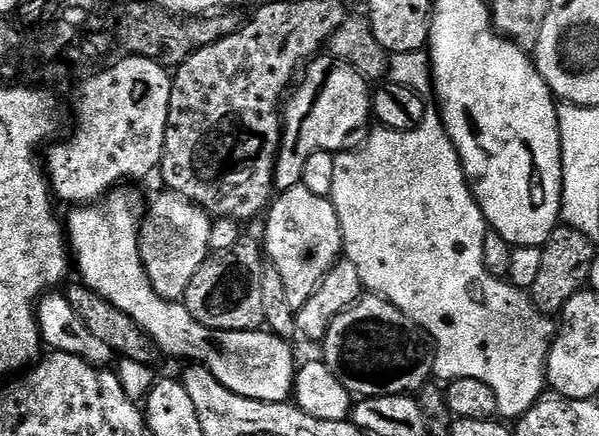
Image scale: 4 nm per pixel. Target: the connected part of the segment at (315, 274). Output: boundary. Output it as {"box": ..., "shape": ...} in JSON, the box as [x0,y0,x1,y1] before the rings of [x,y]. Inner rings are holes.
{"box":[264,184,343,311],"shape":[[[301,184],[291,189],[281,190],[273,198],[264,220],[266,220],[265,260],[280,275],[280,280],[284,283],[284,292],[288,294],[288,303],[297,311],[300,307],[304,307],[304,303],[308,303],[308,299],[312,299],[324,275],[328,275],[328,271],[332,271],[334,264],[343,256],[342,228],[340,219],[336,215],[336,207],[329,197],[312,195],[312,191],[308,191],[308,187]]]}

